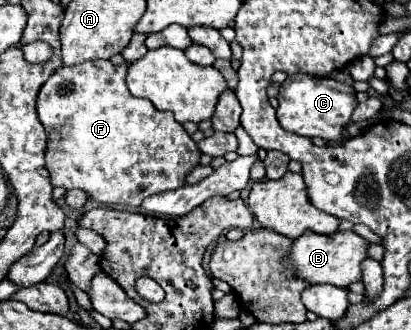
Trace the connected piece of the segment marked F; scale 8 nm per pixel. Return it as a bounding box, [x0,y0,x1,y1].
[38,61,202,207]

